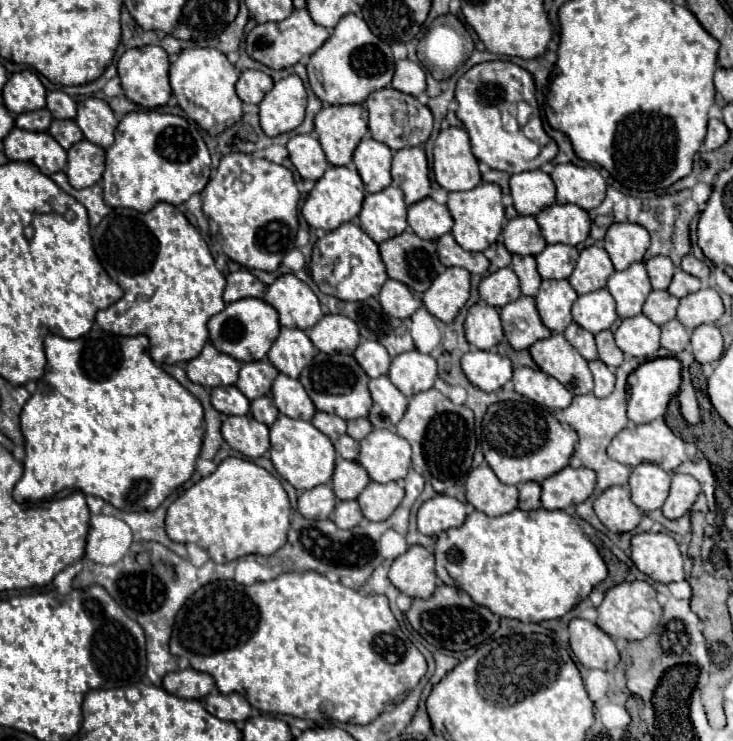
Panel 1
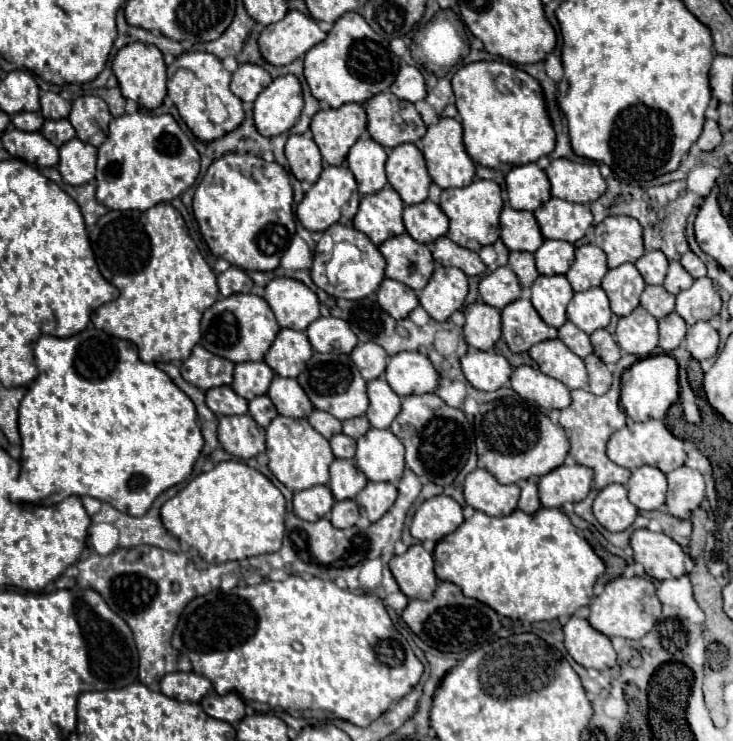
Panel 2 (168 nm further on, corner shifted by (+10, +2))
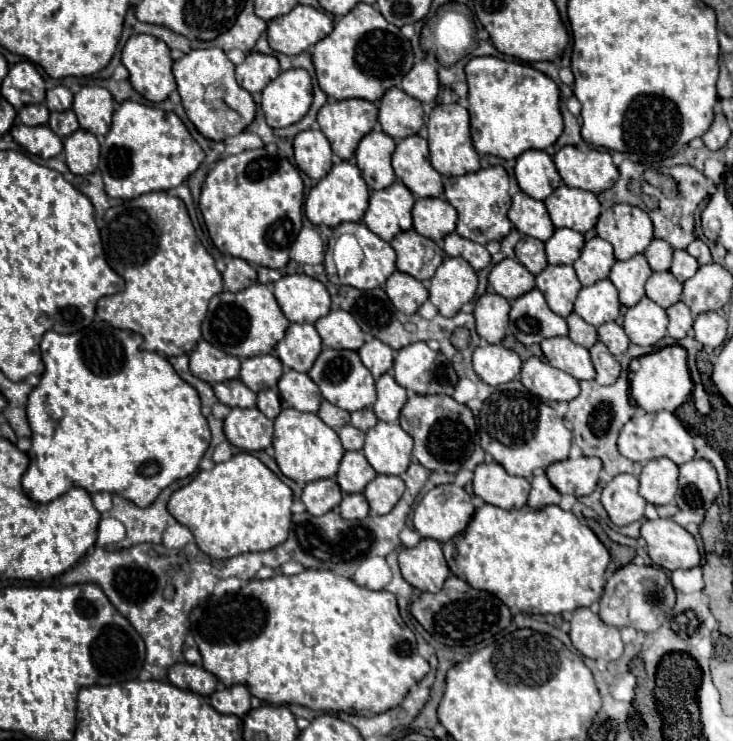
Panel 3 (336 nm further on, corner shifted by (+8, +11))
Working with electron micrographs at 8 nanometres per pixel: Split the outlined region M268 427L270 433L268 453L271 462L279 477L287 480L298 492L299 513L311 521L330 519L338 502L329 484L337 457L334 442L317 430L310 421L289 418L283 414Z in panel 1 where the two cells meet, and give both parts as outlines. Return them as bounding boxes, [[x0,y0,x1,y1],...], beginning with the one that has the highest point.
[[268,414,337,494],[298,483,337,520]]

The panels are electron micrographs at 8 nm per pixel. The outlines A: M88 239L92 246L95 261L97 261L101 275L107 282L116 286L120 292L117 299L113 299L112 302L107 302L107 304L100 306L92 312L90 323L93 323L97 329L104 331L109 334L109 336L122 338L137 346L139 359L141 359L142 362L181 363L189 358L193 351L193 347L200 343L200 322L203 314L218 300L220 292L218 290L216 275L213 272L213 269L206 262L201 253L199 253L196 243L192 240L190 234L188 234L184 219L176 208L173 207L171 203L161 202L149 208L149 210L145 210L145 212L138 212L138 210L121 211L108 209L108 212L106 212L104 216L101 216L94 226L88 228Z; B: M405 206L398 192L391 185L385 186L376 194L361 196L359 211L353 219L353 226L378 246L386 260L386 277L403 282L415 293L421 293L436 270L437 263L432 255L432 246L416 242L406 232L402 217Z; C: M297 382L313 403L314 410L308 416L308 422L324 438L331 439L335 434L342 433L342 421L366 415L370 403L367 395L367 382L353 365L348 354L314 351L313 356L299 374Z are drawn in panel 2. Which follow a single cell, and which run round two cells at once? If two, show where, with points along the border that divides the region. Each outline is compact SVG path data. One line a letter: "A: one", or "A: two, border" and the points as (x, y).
A: one
B: two, border (405, 231), (385, 239), (378, 246)
C: two, border (314, 409), (326, 411), (341, 421)

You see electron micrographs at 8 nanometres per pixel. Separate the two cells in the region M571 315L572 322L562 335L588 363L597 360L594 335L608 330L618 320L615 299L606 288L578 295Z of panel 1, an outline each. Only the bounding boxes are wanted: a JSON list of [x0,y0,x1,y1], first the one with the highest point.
[[571,288,618,335],[562,321,598,361]]

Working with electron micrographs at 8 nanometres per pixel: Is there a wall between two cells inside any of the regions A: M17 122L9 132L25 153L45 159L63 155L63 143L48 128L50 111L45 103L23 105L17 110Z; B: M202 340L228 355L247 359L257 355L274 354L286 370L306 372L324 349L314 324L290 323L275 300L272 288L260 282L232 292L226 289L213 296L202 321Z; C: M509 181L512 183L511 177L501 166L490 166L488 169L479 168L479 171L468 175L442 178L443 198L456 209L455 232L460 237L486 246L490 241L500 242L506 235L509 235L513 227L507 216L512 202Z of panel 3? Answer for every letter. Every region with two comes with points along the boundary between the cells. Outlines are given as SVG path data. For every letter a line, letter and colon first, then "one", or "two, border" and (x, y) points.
A: two, border (17, 121), (19, 120), (27, 125), (46, 124)
B: two, border (290, 323), (285, 329), (283, 336), (274, 346), (274, 353)
C: one

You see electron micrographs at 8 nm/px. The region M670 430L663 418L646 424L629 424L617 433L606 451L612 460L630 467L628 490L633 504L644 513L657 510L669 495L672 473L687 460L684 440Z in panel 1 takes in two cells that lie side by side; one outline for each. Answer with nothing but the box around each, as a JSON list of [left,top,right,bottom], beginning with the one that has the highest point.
[[606,418,687,474],[628,462,672,513]]

